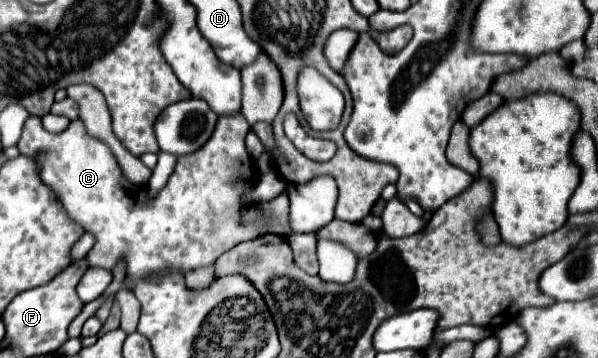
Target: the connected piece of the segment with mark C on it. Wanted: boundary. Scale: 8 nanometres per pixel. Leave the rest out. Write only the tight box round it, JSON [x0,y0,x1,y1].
[18,115,288,289]

